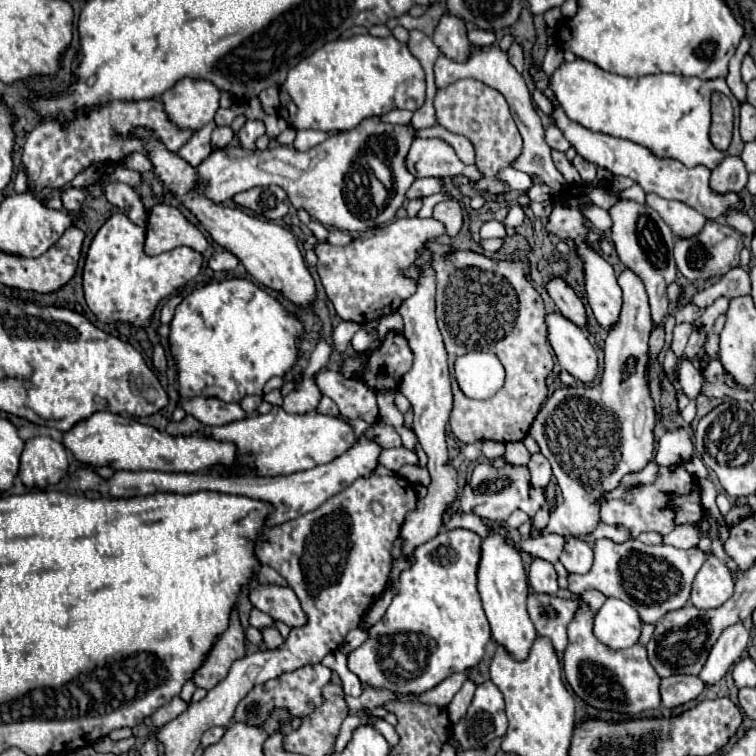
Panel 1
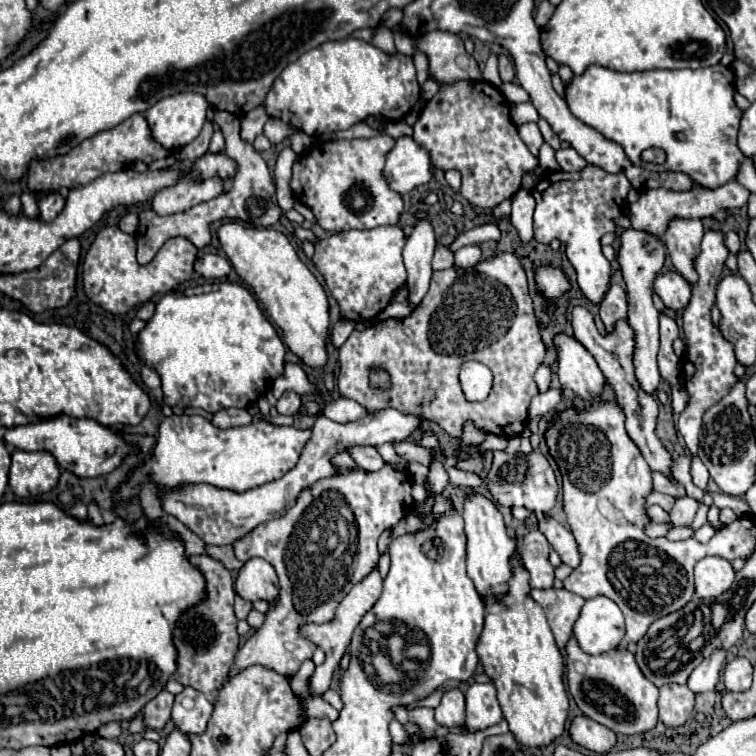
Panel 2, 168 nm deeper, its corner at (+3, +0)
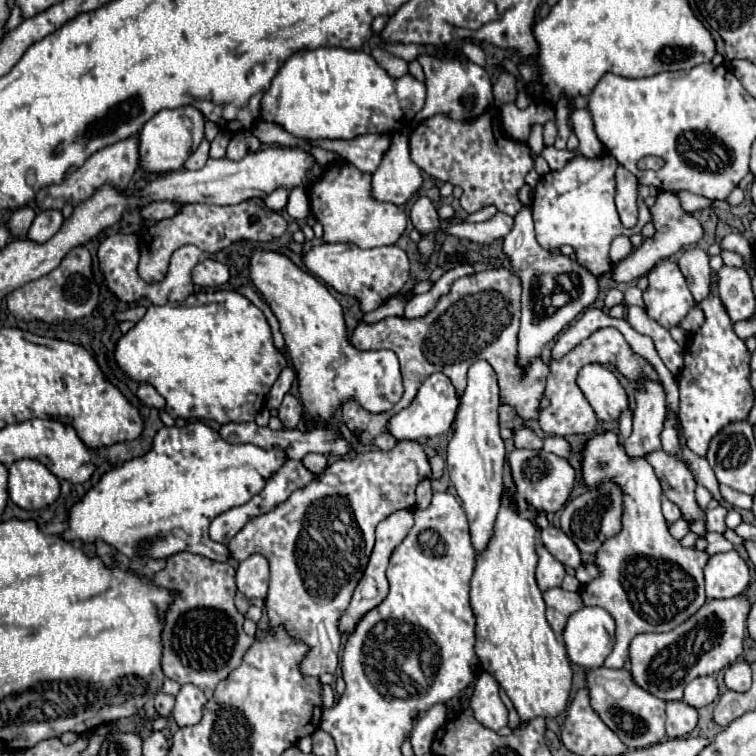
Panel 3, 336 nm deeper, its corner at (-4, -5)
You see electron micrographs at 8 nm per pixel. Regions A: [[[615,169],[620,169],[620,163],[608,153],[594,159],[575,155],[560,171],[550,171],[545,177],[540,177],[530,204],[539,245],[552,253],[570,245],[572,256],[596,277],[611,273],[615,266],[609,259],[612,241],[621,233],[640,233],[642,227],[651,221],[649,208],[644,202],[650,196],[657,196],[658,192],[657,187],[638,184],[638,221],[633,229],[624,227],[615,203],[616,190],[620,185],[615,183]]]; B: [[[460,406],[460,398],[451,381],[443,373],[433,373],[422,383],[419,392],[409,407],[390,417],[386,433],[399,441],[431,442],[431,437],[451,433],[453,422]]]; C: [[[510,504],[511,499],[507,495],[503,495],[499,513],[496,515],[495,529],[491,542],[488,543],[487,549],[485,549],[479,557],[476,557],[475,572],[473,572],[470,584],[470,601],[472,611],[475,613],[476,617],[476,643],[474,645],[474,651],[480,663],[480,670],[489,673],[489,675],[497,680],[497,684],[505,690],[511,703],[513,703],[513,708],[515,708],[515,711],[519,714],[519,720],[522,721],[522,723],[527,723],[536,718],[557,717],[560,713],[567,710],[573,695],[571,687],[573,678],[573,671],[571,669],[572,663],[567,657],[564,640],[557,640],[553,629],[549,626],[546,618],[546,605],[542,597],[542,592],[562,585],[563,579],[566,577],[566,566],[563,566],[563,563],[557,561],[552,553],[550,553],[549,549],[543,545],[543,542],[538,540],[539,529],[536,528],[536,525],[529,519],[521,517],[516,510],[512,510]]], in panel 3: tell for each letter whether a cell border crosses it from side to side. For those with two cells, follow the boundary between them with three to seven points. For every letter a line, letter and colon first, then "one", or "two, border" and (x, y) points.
A: one
B: one
C: two, border (537, 539), (535, 542), (537, 557), (535, 582), (542, 591)

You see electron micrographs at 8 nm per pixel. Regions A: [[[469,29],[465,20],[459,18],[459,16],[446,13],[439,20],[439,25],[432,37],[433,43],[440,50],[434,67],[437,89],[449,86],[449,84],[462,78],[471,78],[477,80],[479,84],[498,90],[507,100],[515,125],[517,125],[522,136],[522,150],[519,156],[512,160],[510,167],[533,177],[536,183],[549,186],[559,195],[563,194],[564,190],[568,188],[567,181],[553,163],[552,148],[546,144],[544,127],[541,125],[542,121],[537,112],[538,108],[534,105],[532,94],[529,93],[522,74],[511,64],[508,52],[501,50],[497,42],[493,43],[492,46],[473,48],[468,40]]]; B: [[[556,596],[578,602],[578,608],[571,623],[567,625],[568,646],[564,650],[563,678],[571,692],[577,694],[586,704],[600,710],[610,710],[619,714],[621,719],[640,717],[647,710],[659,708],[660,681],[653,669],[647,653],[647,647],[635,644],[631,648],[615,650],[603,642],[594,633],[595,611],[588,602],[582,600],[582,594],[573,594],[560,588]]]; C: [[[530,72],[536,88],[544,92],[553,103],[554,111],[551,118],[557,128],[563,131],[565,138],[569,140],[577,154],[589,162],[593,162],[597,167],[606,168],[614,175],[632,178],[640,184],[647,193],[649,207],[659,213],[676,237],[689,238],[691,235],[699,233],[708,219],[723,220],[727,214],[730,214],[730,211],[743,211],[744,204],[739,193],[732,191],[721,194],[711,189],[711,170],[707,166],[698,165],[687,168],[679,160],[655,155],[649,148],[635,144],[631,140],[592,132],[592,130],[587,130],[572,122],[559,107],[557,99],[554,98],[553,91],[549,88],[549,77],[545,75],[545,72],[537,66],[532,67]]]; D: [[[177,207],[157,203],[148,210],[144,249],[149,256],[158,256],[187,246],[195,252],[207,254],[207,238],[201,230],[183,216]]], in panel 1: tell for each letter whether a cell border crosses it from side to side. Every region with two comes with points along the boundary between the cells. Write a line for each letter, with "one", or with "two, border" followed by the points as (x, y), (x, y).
A: two, border (473, 48), (463, 60), (456, 60), (444, 53), (440, 53)
B: one
C: two, border (647, 193), (654, 192), (666, 199), (682, 201), (708, 218)
D: one

